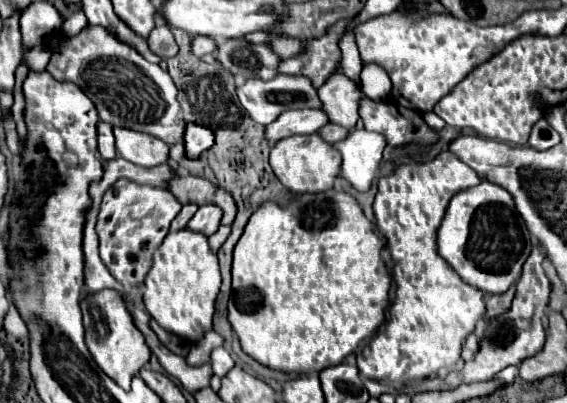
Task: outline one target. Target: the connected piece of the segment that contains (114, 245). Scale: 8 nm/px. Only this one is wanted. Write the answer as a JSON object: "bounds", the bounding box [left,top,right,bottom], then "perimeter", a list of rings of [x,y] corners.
{"bounds":[97,180,179,286],"perimeter":[[[117,180],[111,190],[105,192],[101,210],[97,216],[97,234],[99,234],[99,250],[105,266],[111,270],[111,276],[125,284],[137,286],[143,284],[153,254],[169,232],[171,220],[179,214],[179,200],[163,188],[141,186],[131,180]]]}

